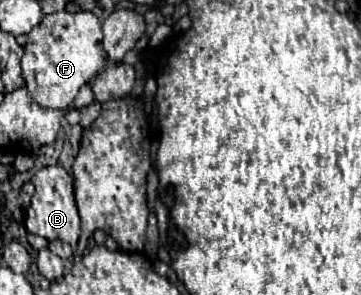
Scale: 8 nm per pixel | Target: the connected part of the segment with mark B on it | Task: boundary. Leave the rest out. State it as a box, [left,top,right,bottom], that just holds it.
[24,166,80,250]

